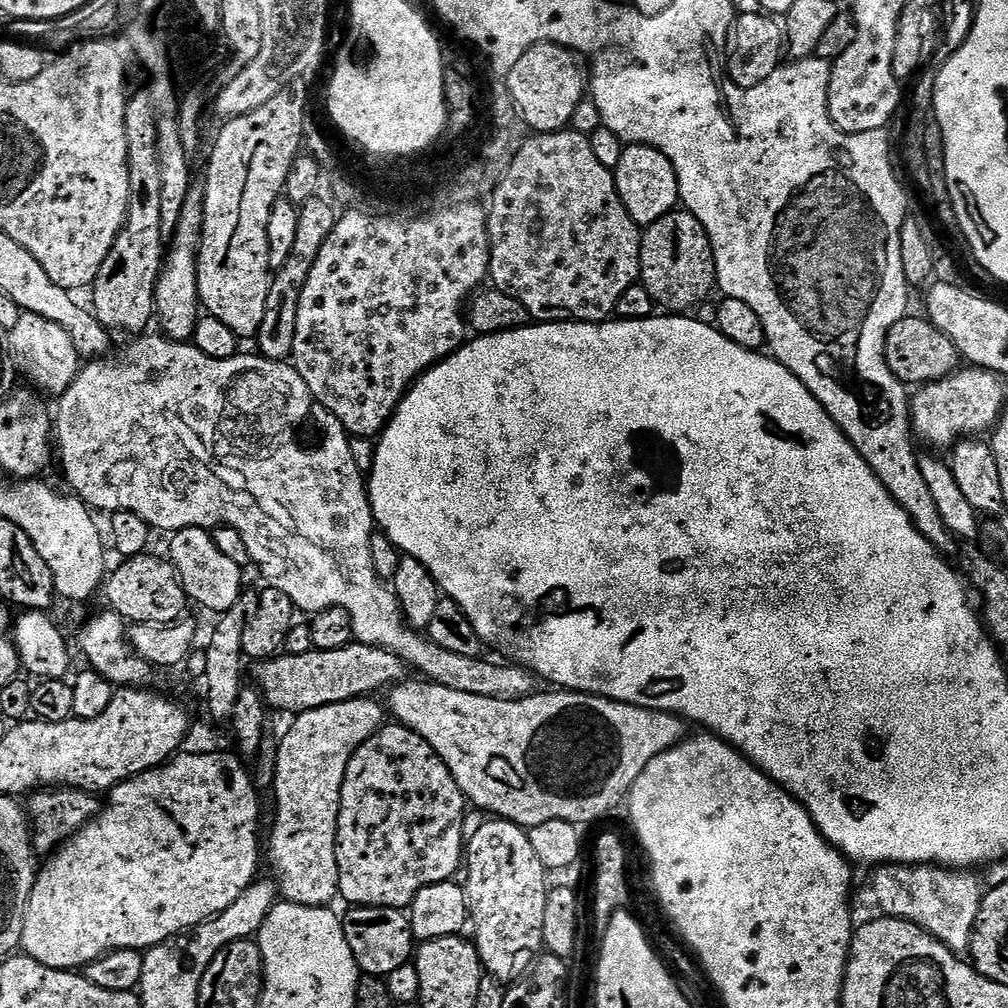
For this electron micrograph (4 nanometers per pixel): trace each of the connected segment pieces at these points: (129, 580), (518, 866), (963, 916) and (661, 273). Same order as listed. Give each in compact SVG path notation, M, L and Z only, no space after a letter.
M145 554L142 556L127 557L116 569L111 569L110 575L106 580L106 592L108 588L107 607L111 611L117 612L121 618L129 625L137 624L175 624L181 619L184 607L189 607L190 601L184 592L184 587L180 581L180 575L176 572L171 559L160 556Z
M488 818L485 824L477 826L473 836L471 833L467 837L466 872L467 868L468 884L465 883L463 889L468 895L470 928L471 931L476 931L474 943L483 971L505 986L519 982L529 975L530 969L541 955L539 952L544 948L542 921L546 919L546 898L550 891L549 873L542 866L538 854L534 854L534 846L530 846L527 831L519 824L499 818Z
M885 864L877 867L875 872L872 892L883 915L898 916L911 924L919 924L954 953L964 954L971 949L974 922L986 891L976 874L935 864Z
M687 210L667 212L658 222L647 225L640 237L639 283L661 309L672 314L684 314L696 308L717 287L716 258L712 242L702 222Z

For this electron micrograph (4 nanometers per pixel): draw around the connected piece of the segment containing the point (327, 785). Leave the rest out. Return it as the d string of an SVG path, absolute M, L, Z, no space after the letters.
M361 698L347 700L339 706L331 704L302 712L293 720L296 721L289 726L288 733L276 748L276 821L272 824L272 860L276 863L279 891L287 903L323 908L331 905L332 899L337 899L340 890L336 835L346 766L350 766L350 758L358 746L385 727L386 708L376 698Z

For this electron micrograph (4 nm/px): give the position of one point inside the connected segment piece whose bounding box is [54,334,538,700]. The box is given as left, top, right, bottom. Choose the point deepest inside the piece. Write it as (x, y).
(183, 440)

